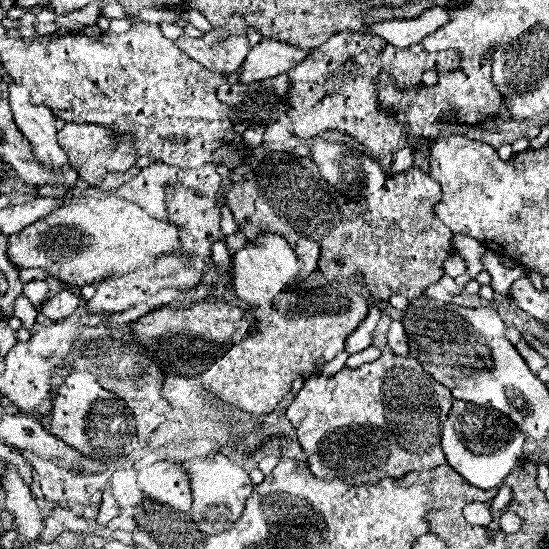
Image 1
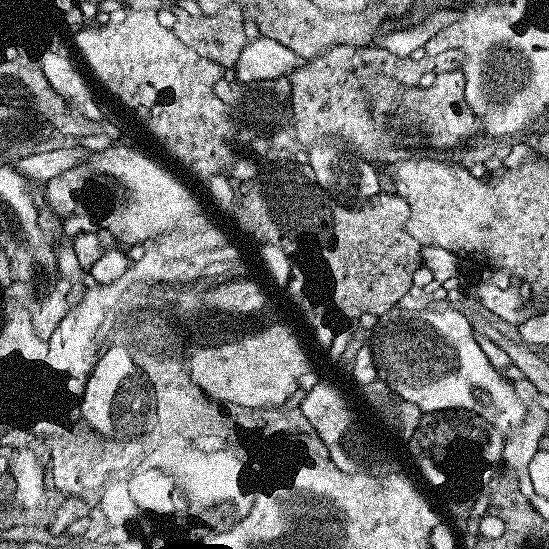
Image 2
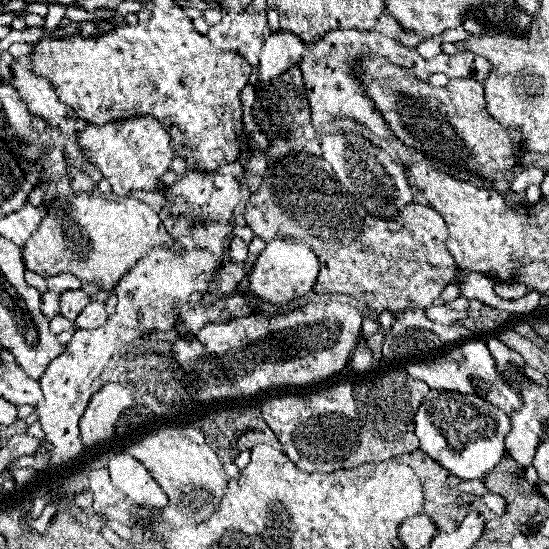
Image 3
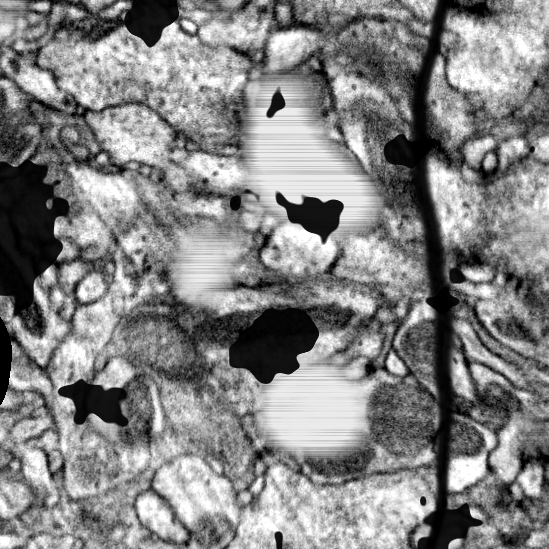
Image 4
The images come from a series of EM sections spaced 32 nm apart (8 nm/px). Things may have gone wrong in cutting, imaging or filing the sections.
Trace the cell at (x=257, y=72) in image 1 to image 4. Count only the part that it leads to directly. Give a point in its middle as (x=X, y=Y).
(x=292, y=46)

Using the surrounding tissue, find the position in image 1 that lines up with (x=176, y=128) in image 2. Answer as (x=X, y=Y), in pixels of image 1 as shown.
(x=174, y=126)

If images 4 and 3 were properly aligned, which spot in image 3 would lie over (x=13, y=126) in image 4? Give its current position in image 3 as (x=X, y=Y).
(x=16, y=147)

